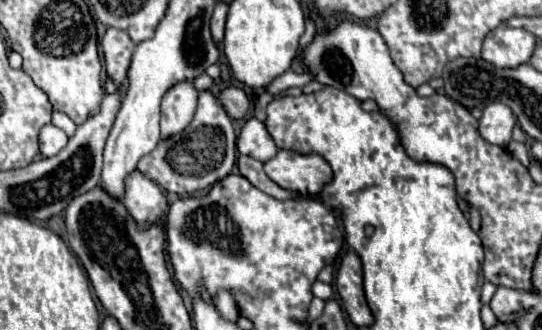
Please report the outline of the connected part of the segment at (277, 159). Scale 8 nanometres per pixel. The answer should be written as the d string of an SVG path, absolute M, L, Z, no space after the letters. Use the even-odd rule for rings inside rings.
M280 150L264 164L264 172L280 188L296 190L302 196L316 196L332 180L332 168L318 154L296 154Z

